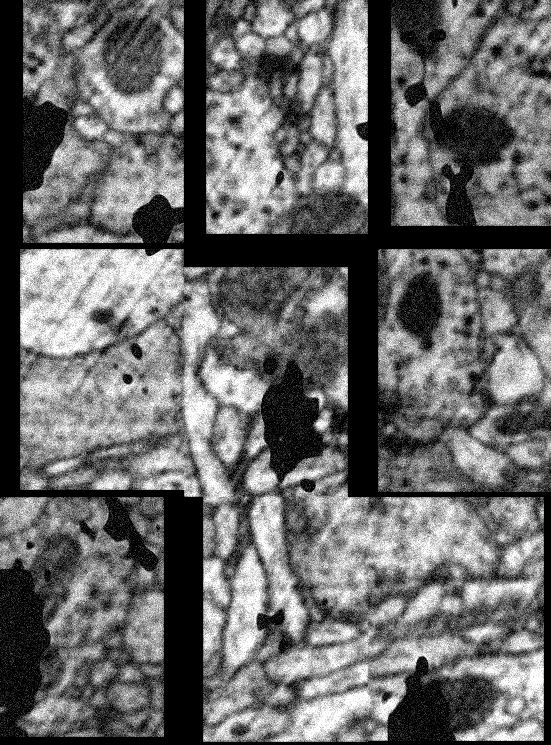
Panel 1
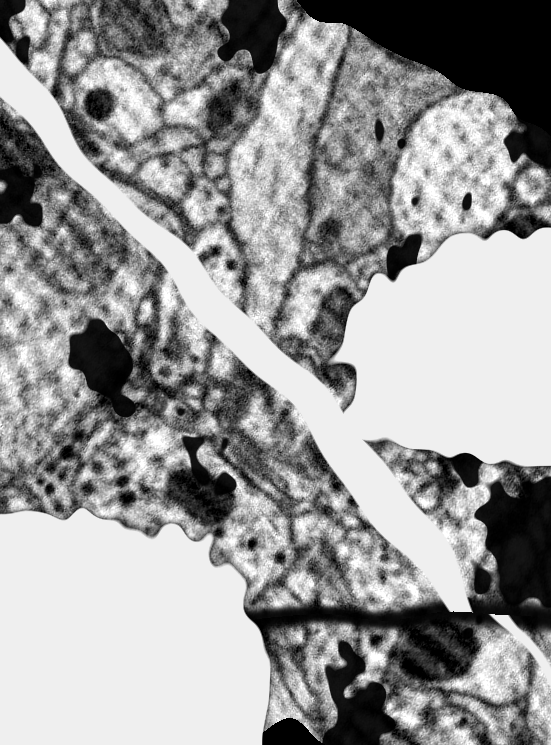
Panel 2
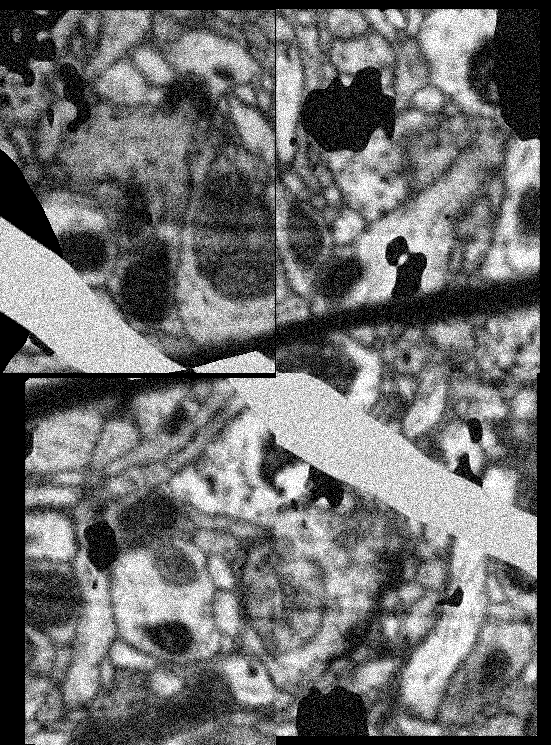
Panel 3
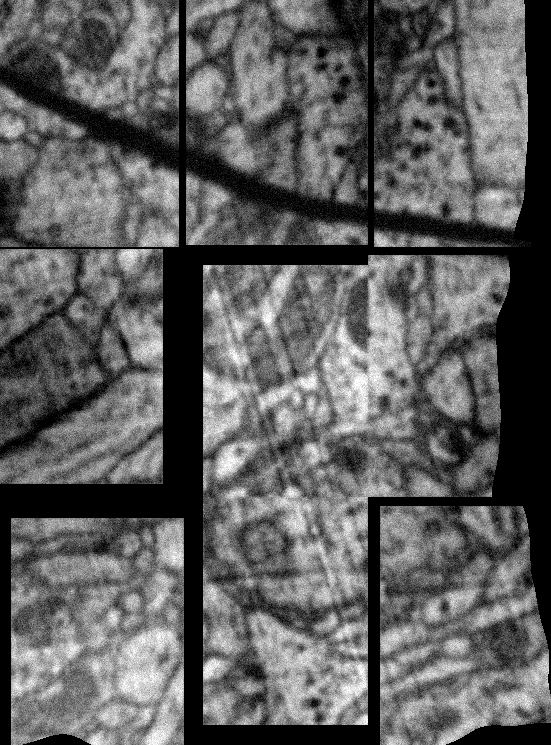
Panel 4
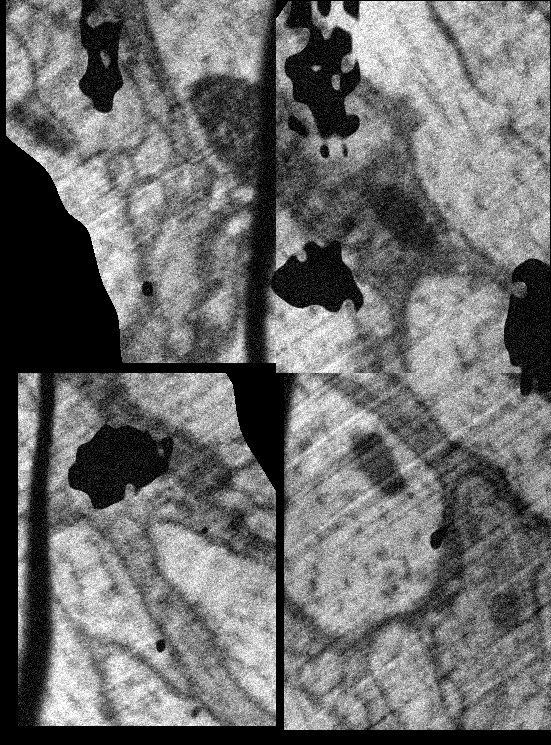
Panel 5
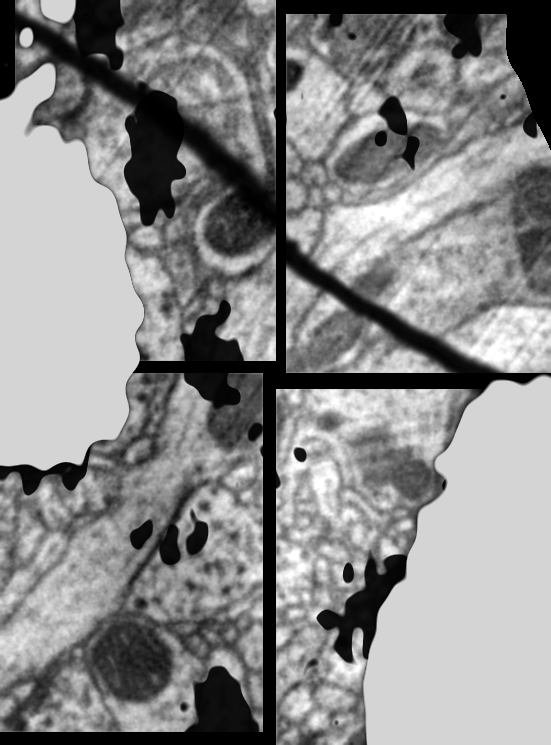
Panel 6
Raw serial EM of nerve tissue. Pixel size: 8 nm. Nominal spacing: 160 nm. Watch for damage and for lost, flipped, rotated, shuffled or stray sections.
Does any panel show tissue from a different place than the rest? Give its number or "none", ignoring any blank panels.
5

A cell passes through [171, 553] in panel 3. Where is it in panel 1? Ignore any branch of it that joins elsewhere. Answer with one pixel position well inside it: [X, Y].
[156, 627]

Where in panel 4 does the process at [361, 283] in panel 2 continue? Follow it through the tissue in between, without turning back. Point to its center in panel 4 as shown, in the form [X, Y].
[82, 311]

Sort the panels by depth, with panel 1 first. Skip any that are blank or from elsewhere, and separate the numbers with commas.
1, 4, 2, 6, 3

